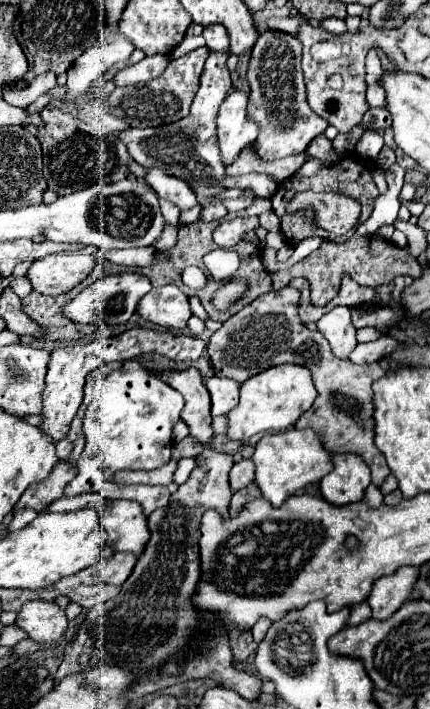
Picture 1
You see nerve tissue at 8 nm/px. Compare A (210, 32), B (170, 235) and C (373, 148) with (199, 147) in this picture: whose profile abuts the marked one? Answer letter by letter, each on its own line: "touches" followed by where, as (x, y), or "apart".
A: touches (219, 51)
B: apart
C: apart

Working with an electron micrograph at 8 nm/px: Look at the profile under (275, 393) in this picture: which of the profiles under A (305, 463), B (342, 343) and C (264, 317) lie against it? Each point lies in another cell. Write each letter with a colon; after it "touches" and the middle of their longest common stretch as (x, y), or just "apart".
A: touches (275, 431)
B: apart
C: touches (292, 363)

